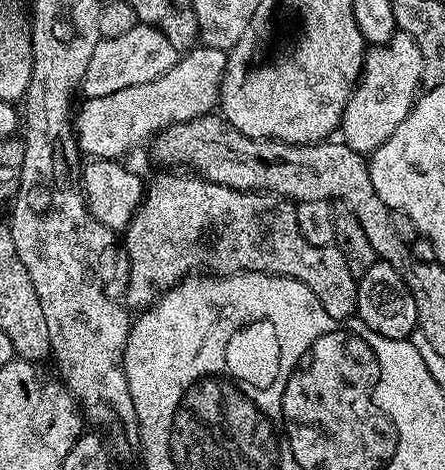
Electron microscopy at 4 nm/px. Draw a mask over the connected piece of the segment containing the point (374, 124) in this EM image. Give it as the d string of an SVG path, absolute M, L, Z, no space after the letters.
M398 32L384 46L367 49L364 76L354 87L354 95L344 108L340 127L341 141L358 154L369 156L374 153L392 132L408 116L414 100L422 86L422 53L412 36Z

